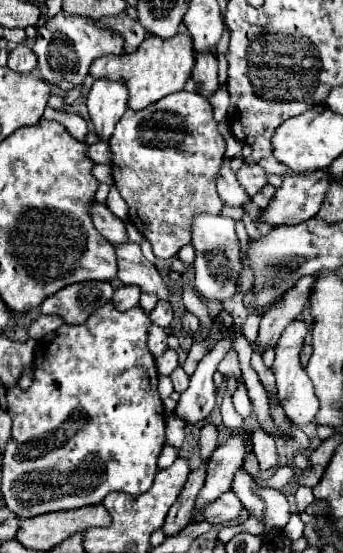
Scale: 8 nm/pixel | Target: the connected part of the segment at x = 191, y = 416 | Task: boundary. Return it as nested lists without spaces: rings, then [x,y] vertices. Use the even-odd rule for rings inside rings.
[[[230,326],[226,330],[226,334],[216,342],[216,346],[198,362],[196,372],[190,378],[190,386],[188,390],[180,396],[178,406],[176,406],[176,414],[180,418],[184,418],[186,422],[200,422],[204,420],[214,404],[216,404],[216,388],[214,388],[214,372],[218,362],[228,354],[228,350],[234,346],[234,338],[240,336],[242,330],[238,326]]]

